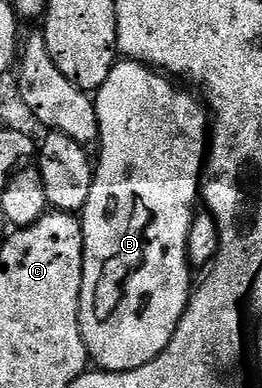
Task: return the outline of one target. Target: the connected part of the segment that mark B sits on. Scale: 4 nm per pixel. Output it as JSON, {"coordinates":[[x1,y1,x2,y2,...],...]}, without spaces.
{"coordinates":[[123,58,115,63,109,78,105,78,105,82,93,96,99,119,97,148,100,152,99,160,97,156,97,163,93,168,95,181,89,190,89,198,81,213,83,221,83,281,81,282,81,298,79,299,79,325,90,363,96,369,105,372,128,372,153,362,153,358,157,358,157,354,161,354,161,350,165,350,165,346,169,346,169,342,185,314,187,304,191,301,193,269,187,260,187,243,189,242,189,226,193,226,193,218,201,200,203,169,207,162,209,147,209,108,194,91,191,93,186,92,183,88,175,88,175,84,174,79,168,78,164,73,152,68,150,64,143,64,140,60]]}

